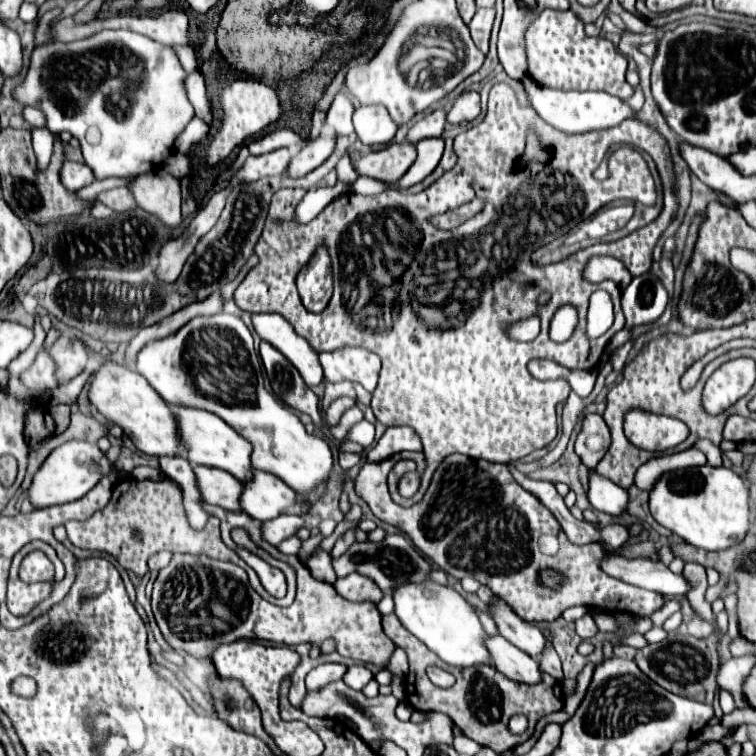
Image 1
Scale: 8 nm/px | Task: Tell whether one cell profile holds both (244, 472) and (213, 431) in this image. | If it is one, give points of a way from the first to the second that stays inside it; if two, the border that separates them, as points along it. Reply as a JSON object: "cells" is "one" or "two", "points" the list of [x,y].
{"cells":"one","points":[[224,462]]}

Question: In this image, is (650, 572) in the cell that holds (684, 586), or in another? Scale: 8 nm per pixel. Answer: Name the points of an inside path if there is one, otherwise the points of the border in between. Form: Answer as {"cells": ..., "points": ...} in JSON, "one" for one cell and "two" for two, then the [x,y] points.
{"cells":"one","points":[[667,583]]}

